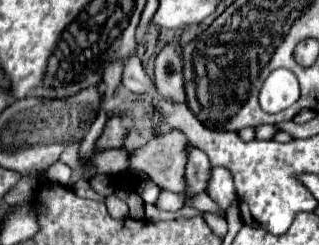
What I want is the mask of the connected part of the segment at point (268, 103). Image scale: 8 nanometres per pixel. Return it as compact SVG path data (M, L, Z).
M276 69L260 89L260 107L266 113L278 113L300 97L298 79L288 69Z

